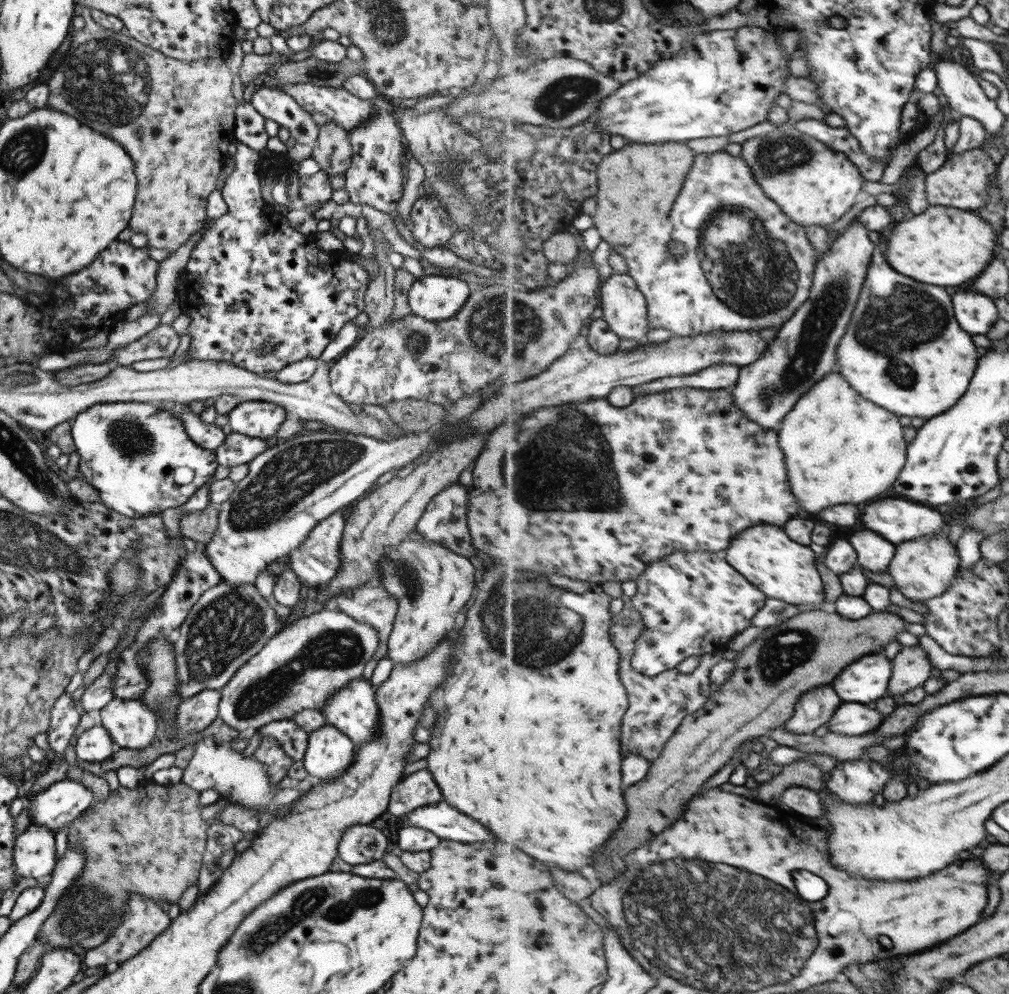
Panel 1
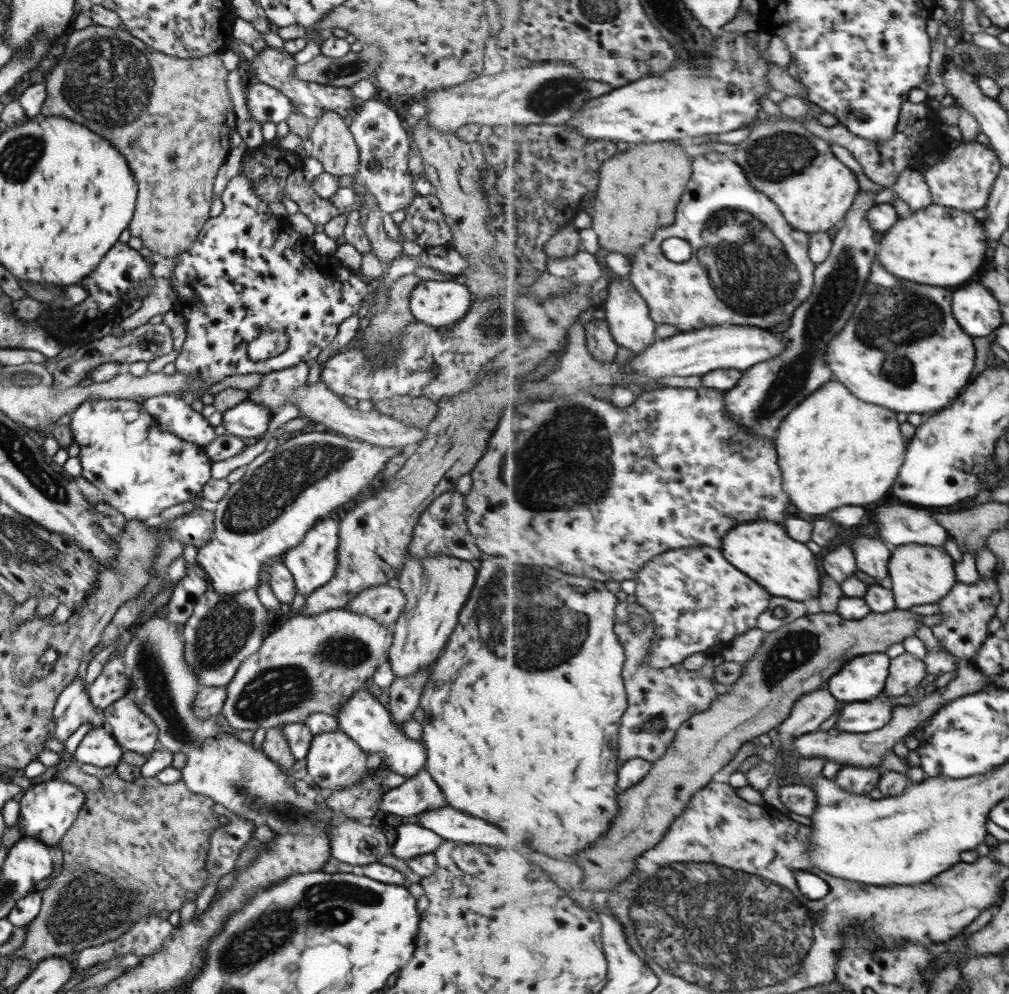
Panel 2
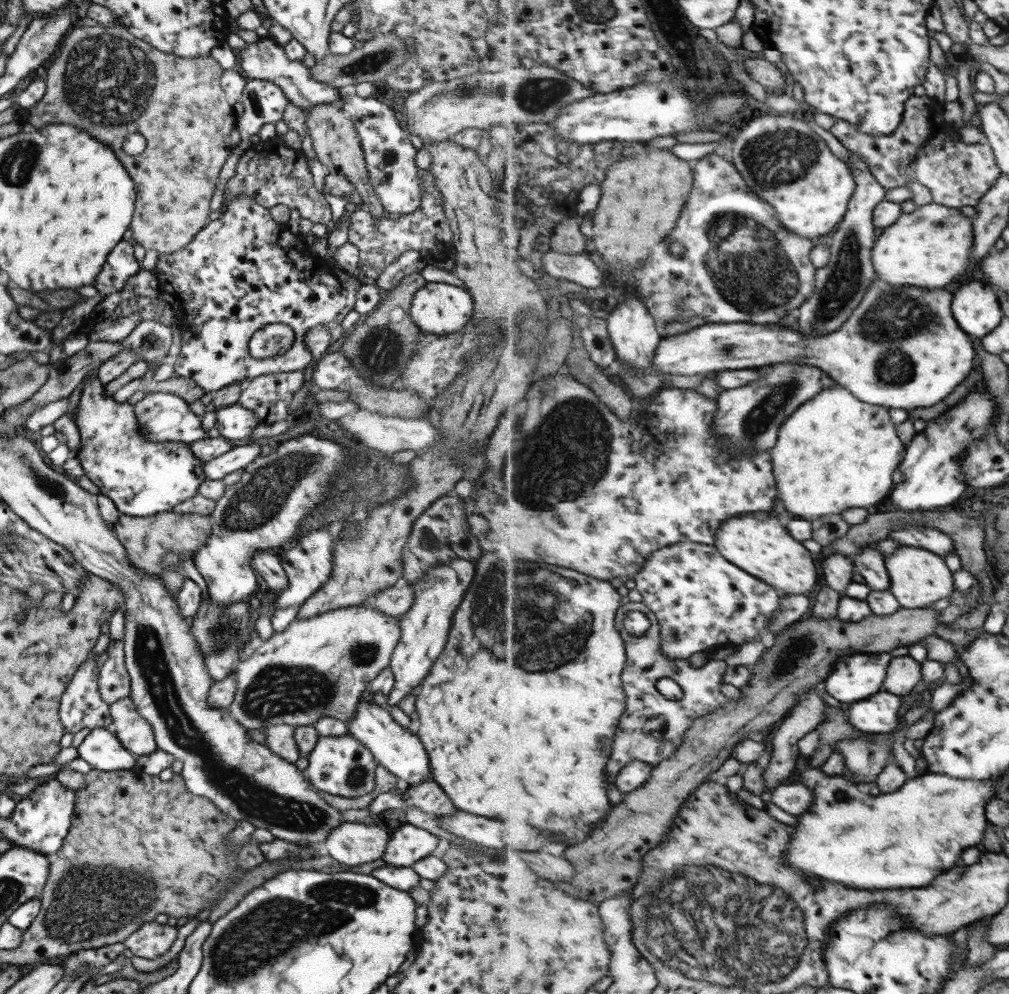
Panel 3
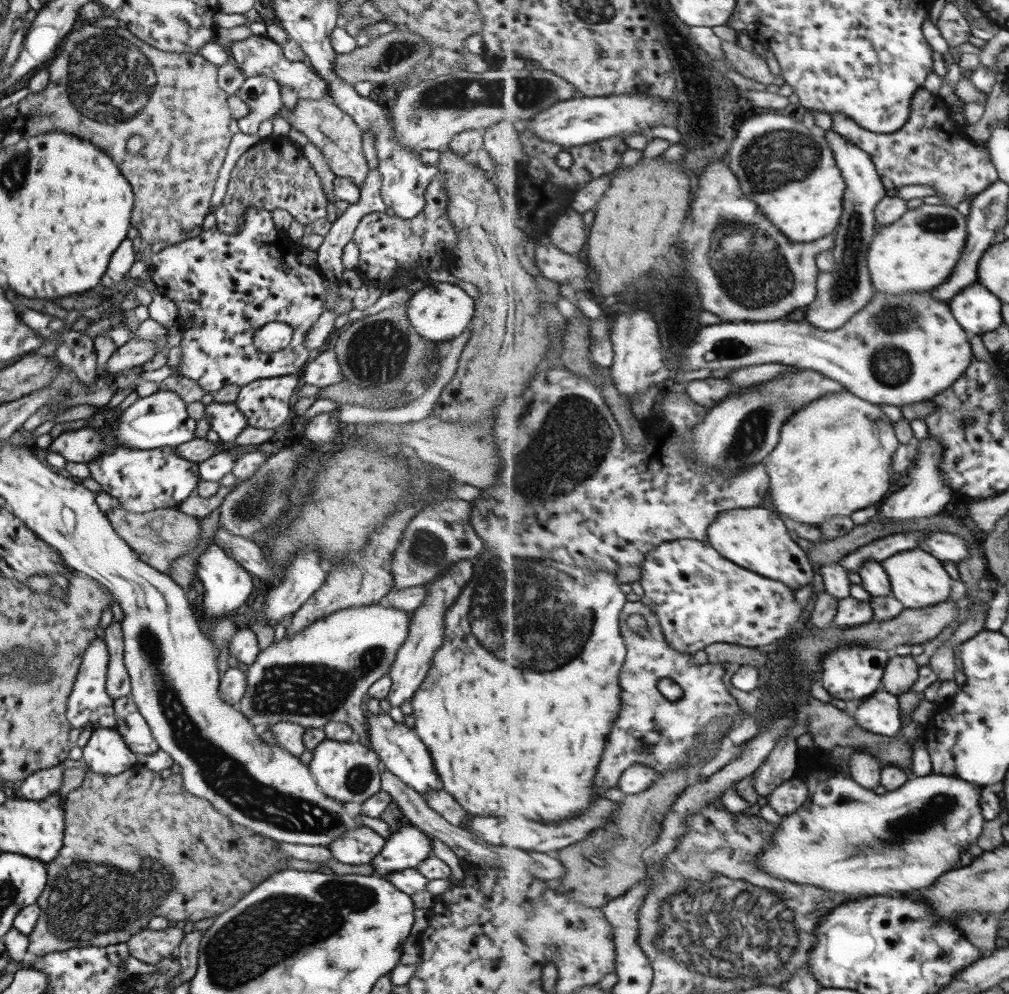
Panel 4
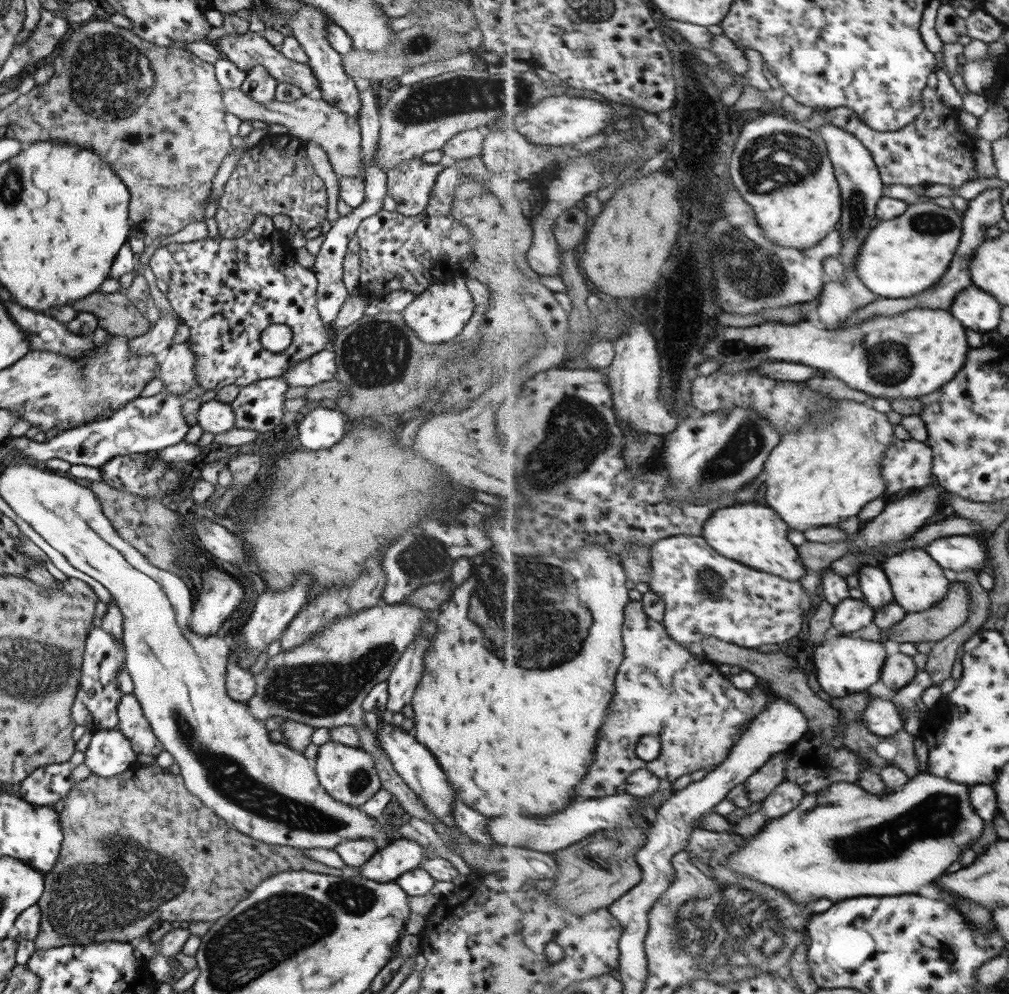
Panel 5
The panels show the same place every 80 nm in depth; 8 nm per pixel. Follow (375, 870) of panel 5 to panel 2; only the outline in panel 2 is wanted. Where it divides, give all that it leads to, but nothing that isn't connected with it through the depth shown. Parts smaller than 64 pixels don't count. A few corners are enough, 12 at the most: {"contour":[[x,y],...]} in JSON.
{"contour":[[403,824],[389,852],[404,862],[432,853],[443,841],[416,824]]}

